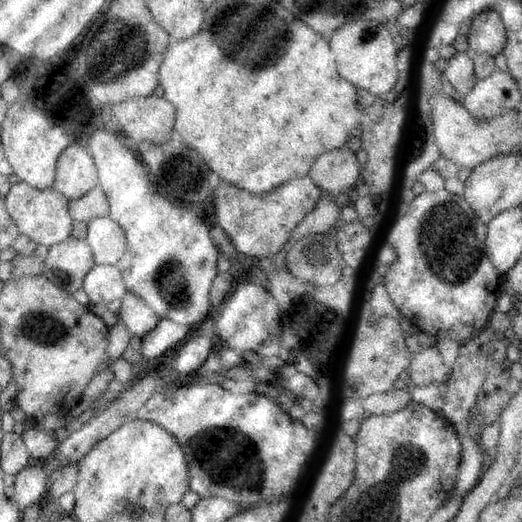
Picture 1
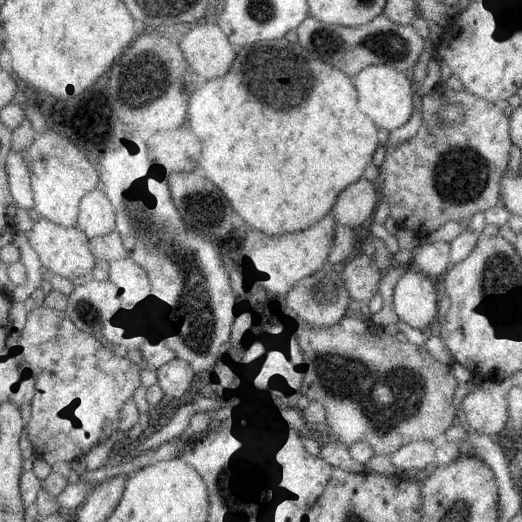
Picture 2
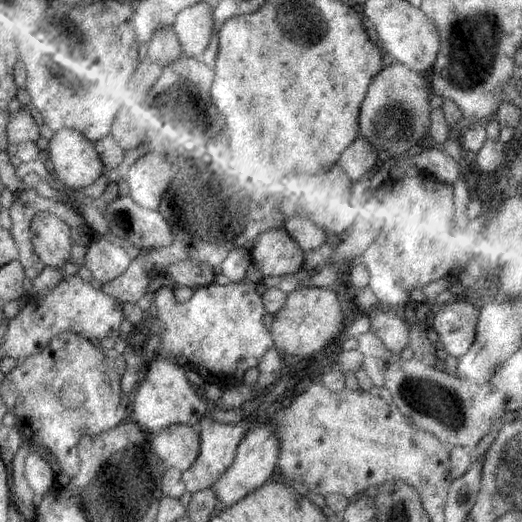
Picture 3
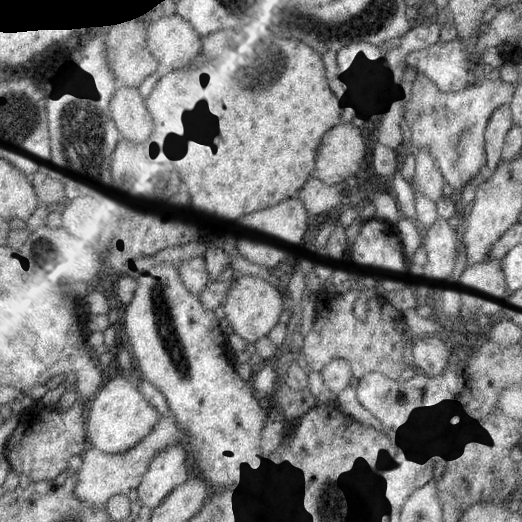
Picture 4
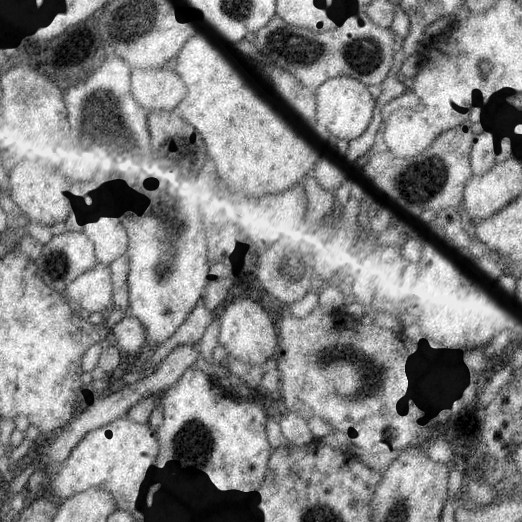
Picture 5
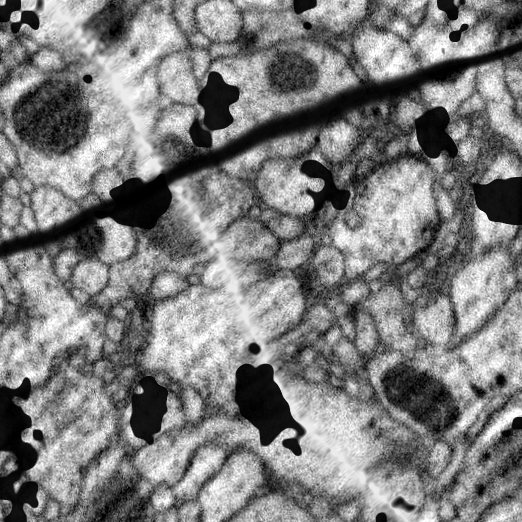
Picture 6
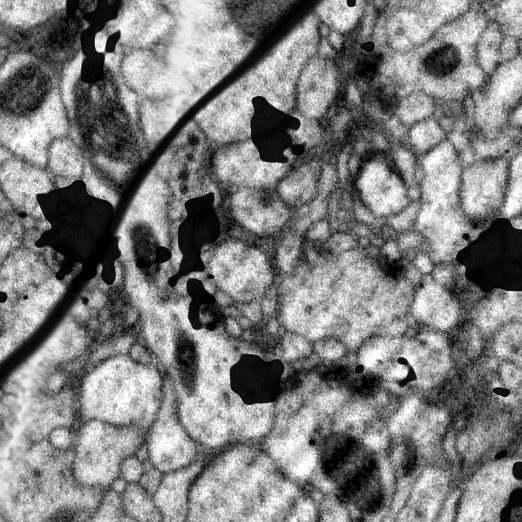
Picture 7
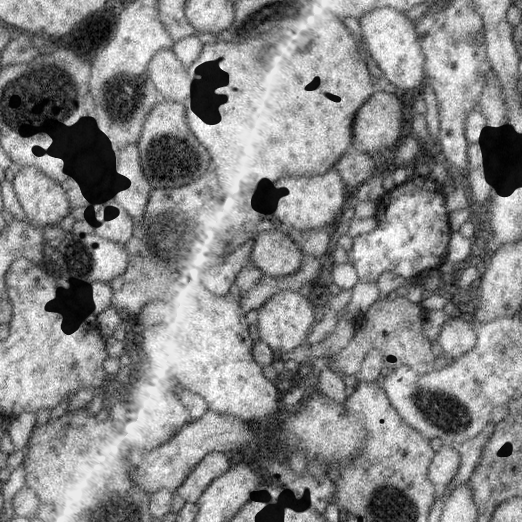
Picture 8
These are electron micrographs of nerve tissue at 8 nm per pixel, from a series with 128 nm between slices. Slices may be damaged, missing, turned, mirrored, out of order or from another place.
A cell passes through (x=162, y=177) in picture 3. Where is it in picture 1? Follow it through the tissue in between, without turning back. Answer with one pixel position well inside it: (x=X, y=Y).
(x=107, y=240)

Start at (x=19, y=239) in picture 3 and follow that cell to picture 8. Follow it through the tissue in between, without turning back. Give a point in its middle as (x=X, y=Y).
(x=20, y=240)

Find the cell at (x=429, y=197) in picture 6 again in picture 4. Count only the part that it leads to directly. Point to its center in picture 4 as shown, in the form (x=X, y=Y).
(x=378, y=257)

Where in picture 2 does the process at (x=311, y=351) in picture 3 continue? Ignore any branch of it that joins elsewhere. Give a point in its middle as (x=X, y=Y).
(x=274, y=360)

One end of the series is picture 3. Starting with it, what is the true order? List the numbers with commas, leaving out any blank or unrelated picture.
3, 6, 8, 4, 7, 5, 2, 1

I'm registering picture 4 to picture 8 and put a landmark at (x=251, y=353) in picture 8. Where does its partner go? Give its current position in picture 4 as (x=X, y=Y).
(x=221, y=348)

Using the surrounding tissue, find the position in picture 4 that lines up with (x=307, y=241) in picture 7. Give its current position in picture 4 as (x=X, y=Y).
(x=313, y=273)

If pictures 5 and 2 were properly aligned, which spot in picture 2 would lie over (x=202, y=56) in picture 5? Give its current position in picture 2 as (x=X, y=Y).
(x=216, y=108)

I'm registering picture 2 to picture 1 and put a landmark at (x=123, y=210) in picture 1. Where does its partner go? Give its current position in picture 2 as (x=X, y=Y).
(x=145, y=248)

